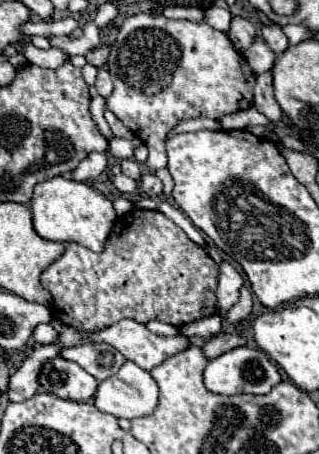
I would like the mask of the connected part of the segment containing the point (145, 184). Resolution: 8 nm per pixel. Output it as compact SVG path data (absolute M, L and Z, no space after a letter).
M143 174L139 186L141 186L141 190L143 190L147 196L151 196L151 198L155 198L155 196L159 196L159 194L163 192L163 182L161 182L155 174Z

